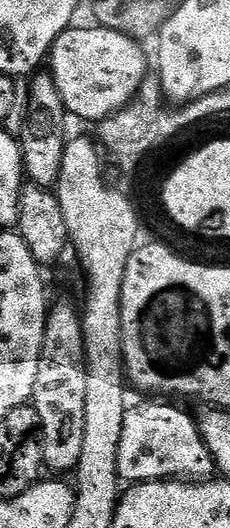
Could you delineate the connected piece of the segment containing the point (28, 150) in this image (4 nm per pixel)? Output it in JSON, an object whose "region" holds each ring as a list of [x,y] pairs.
{"region":[[[37,73],[31,76],[27,84],[28,108],[24,114],[24,124],[18,132],[20,156],[24,162],[24,174],[27,182],[36,183],[39,187],[55,188],[62,169],[62,153],[66,142],[64,135],[64,119],[66,112],[62,93],[58,93],[58,85],[51,74]]]}

